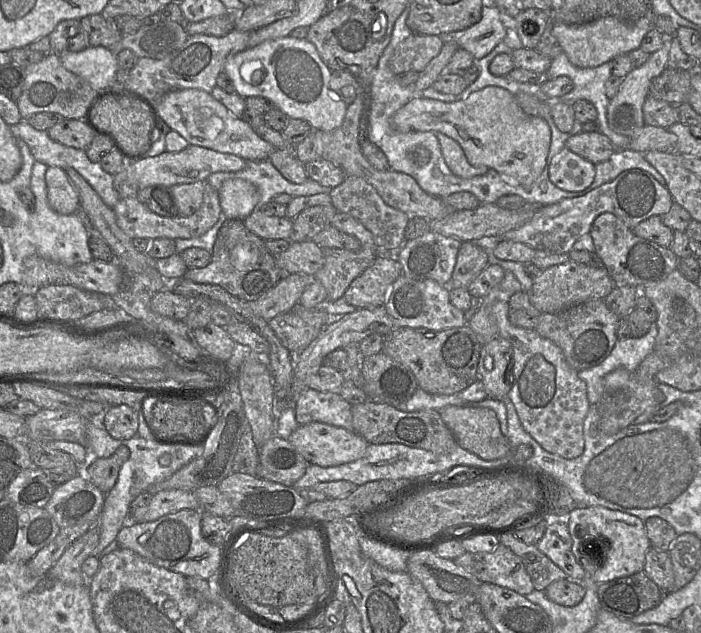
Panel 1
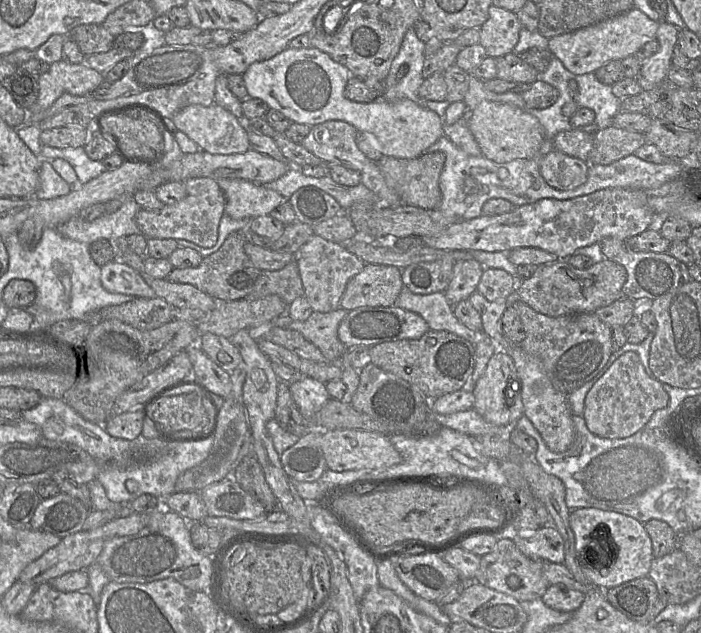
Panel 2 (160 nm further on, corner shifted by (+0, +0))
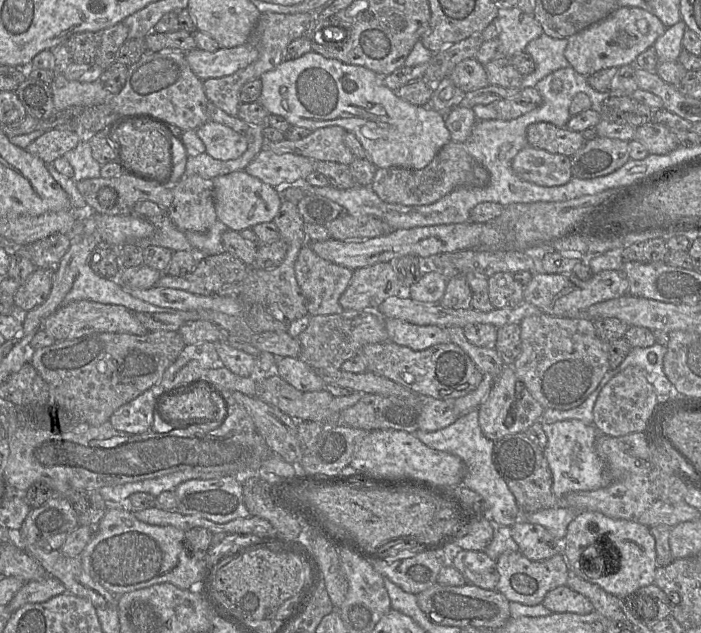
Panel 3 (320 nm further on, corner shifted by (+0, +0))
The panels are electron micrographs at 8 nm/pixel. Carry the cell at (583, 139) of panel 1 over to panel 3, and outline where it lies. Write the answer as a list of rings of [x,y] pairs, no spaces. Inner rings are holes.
[[[548,122],[530,124],[526,130],[526,137],[530,146],[569,157],[586,143],[580,132]]]

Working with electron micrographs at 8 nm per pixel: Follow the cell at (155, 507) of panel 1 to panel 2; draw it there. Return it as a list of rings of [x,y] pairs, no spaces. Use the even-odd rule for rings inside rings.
[[[137,513],[116,518],[103,526],[89,531],[78,531],[64,538],[53,548],[47,550],[38,559],[28,564],[20,573],[18,580],[24,583],[40,585],[44,582],[77,570],[87,570],[100,555],[105,543],[114,537],[135,535],[149,523],[149,513]]]

